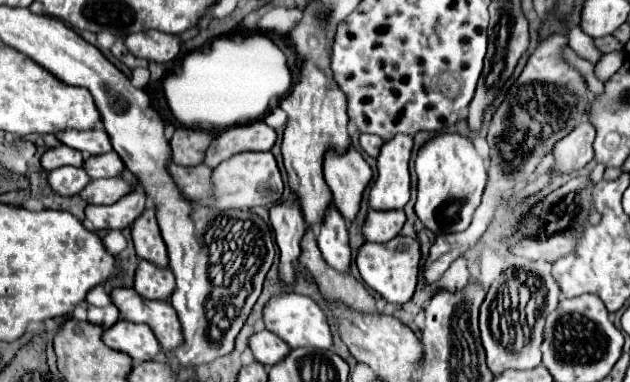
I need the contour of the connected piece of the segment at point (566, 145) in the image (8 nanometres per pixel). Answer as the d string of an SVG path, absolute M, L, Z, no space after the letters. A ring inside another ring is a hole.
M590 122L576 126L568 136L556 142L554 148L554 174L568 174L586 166L594 158L592 142L596 130Z

